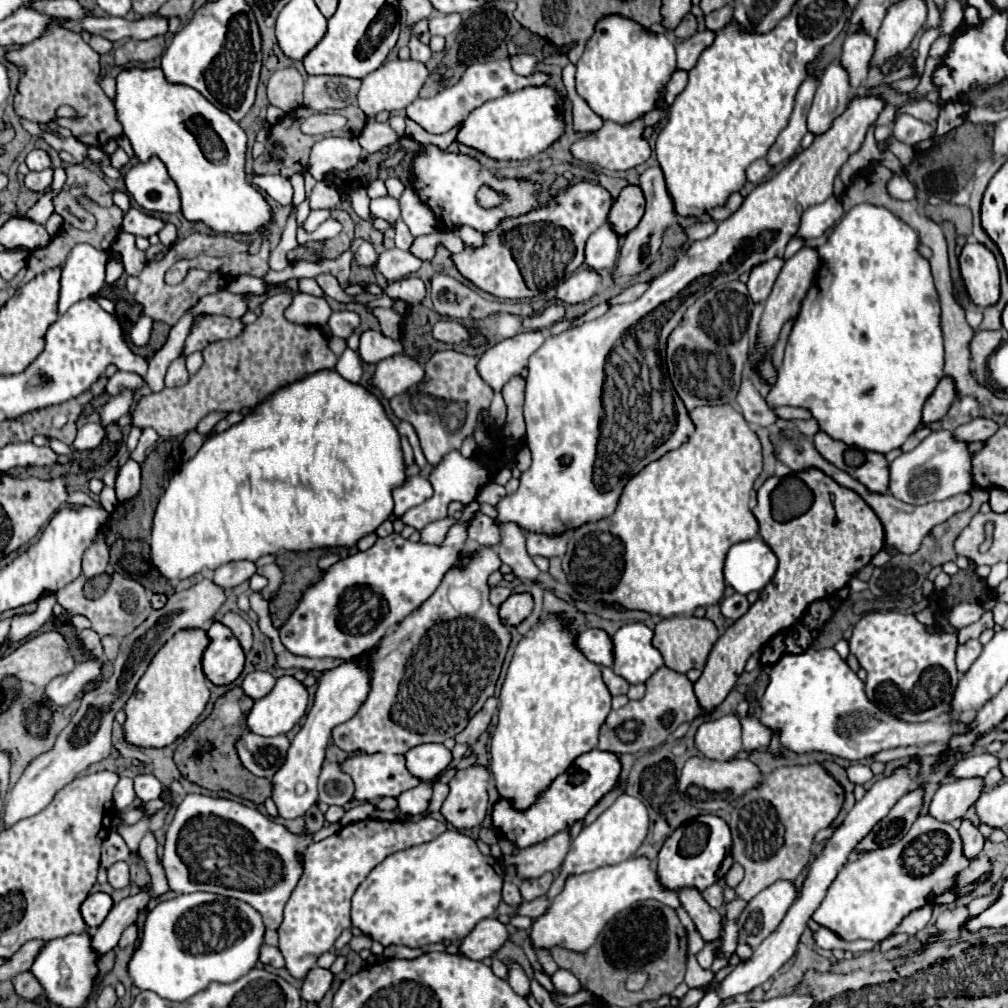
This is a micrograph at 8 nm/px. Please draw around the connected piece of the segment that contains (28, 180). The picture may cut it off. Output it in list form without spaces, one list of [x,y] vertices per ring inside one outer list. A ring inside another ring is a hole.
[[[47,168],[41,172],[29,172],[25,176],[23,184],[25,184],[25,188],[29,188],[33,192],[47,192],[51,186],[51,180],[53,180],[53,170]]]

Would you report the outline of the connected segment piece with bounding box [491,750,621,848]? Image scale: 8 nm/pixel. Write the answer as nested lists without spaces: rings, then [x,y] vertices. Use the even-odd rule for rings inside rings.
[[[591,750],[587,754],[581,754],[573,760],[573,764],[559,774],[547,790],[543,790],[537,800],[527,810],[517,810],[511,800],[499,798],[493,804],[491,810],[491,822],[497,834],[509,842],[513,842],[517,848],[527,848],[533,844],[539,844],[553,834],[569,828],[571,824],[585,818],[585,814],[615,786],[621,772],[621,764],[615,754]]]

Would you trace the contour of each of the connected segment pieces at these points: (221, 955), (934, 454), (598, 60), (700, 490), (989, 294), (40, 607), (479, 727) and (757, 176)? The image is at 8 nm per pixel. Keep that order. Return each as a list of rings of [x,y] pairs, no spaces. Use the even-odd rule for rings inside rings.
[[[209,892],[181,894],[173,900],[159,902],[147,914],[141,942],[133,950],[131,960],[127,964],[129,978],[133,986],[137,986],[139,990],[151,990],[161,998],[183,1002],[193,994],[201,992],[203,988],[207,988],[209,982],[233,982],[245,976],[245,972],[249,972],[259,960],[257,952],[263,944],[263,932],[265,926],[261,914],[241,900]]]
[[[931,432],[915,450],[905,452],[891,462],[889,492],[907,504],[929,504],[969,492],[973,488],[973,480],[969,480],[969,456],[971,454],[967,452],[967,446],[955,442],[951,432]]]
[[[621,14],[597,20],[583,56],[577,62],[577,94],[603,120],[627,124],[653,108],[657,92],[675,72],[675,46],[665,34],[651,34],[645,26]]]
[[[721,404],[721,406],[697,406],[695,410],[689,412],[689,418],[695,424],[695,432],[687,438],[685,444],[681,444],[675,450],[669,450],[665,456],[653,460],[651,464],[647,464],[639,474],[635,474],[623,488],[621,498],[617,502],[615,512],[609,518],[597,520],[597,522],[587,522],[583,526],[579,526],[569,540],[567,546],[567,554],[563,556],[563,570],[571,582],[571,586],[581,592],[587,598],[587,604],[593,604],[597,600],[605,600],[605,602],[617,602],[621,606],[625,606],[627,610],[645,610],[649,614],[657,614],[657,616],[677,616],[677,614],[691,614],[697,606],[711,606],[717,604],[723,596],[725,590],[725,580],[723,580],[723,562],[725,562],[725,554],[731,548],[731,544],[741,542],[741,540],[751,540],[753,536],[757,536],[759,532],[759,524],[749,508],[749,500],[751,500],[751,490],[753,490],[753,482],[757,480],[757,476],[761,474],[761,442],[757,438],[757,434],[749,428],[749,424],[745,422],[745,418],[731,406],[731,404]]]
[[[965,244],[959,254],[961,276],[973,304],[987,308],[999,300],[999,270],[991,250],[983,244]]]
[[[55,594],[53,596],[43,596],[37,602],[37,610],[33,614],[23,614],[23,616],[14,616],[11,621],[9,640],[11,642],[21,642],[29,634],[37,632],[49,618],[51,610],[55,604]]]
[[[489,698],[489,700],[485,702],[485,706],[469,720],[467,728],[455,736],[455,740],[457,740],[459,744],[467,744],[467,746],[473,744],[473,742],[487,730],[489,722],[491,722],[491,718],[493,718],[493,714],[495,714],[495,710],[497,710],[497,698]]]
[[[759,158],[759,160],[755,160],[753,164],[749,164],[749,168],[747,168],[745,174],[747,174],[747,180],[749,180],[749,182],[759,184],[769,172],[771,172],[771,168],[769,168],[767,160],[765,160],[765,158]]]

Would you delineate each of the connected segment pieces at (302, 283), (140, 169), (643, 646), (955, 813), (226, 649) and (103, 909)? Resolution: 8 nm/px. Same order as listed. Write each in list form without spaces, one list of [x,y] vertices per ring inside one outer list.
[[[299,280],[299,290],[305,292],[305,294],[311,294],[311,296],[317,296],[317,298],[325,296],[315,280]]]
[[[157,156],[131,166],[125,174],[125,188],[127,194],[147,212],[175,214],[181,210],[177,186],[169,180],[165,164]]]
[[[641,622],[621,626],[613,636],[615,674],[623,676],[629,684],[639,684],[657,672],[663,666],[663,656],[651,640],[653,630]]]
[[[967,778],[943,784],[929,804],[929,816],[941,822],[953,822],[957,818],[963,818],[967,808],[975,804],[977,796],[981,794],[981,788],[981,778]]]
[[[213,622],[207,634],[211,644],[203,654],[203,672],[215,686],[229,686],[239,678],[245,664],[239,640],[221,622]]]
[[[97,892],[97,894],[87,896],[85,904],[81,906],[81,914],[89,928],[99,928],[101,922],[105,920],[105,916],[111,912],[111,908],[113,908],[111,896]]]

